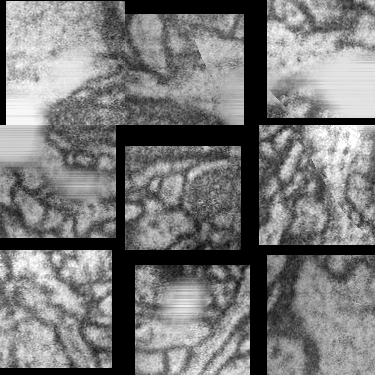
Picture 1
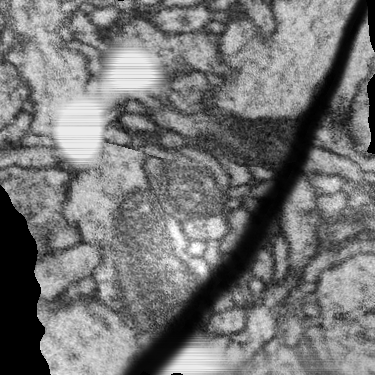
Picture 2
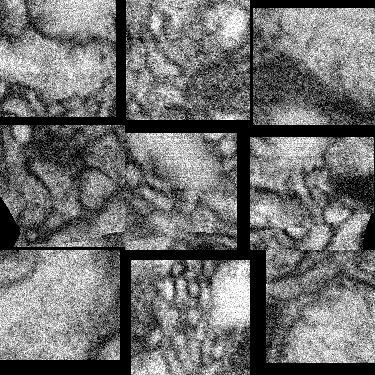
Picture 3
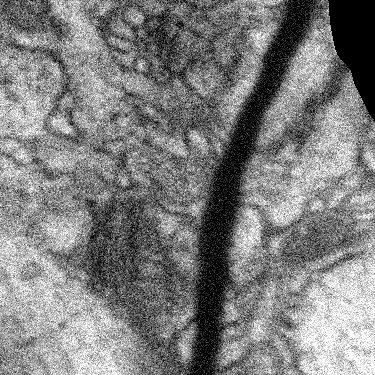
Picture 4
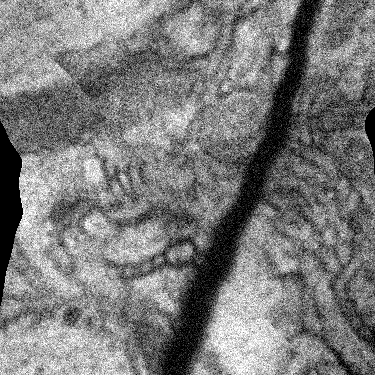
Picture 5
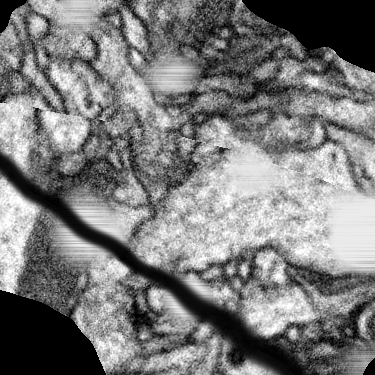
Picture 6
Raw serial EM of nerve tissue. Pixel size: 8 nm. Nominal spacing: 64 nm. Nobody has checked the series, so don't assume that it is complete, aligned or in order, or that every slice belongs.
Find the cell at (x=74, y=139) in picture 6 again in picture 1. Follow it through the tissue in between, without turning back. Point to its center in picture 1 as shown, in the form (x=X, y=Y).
(x=147, y=29)

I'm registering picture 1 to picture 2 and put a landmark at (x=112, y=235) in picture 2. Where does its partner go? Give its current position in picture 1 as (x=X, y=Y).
(x=183, y=101)

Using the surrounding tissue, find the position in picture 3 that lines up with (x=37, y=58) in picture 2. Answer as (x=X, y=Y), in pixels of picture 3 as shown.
(x=37, y=56)

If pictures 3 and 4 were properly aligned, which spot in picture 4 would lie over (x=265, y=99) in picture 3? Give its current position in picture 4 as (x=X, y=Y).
(x=132, y=262)

